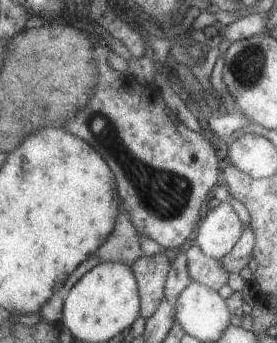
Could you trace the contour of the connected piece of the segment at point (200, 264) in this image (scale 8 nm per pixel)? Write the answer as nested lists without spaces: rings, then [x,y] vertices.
[[[192,244],[185,256],[187,256],[188,273],[193,281],[216,291],[228,284],[227,270],[221,266],[219,260],[207,256],[199,245]]]

